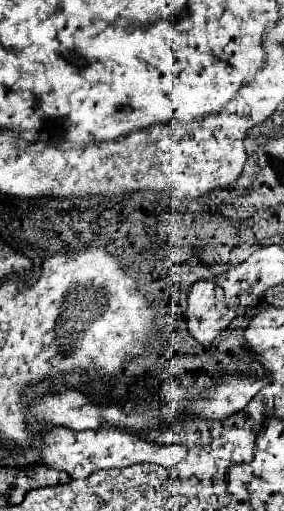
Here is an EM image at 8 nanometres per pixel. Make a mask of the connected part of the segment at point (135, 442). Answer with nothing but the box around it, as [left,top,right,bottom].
[41,427,187,479]

